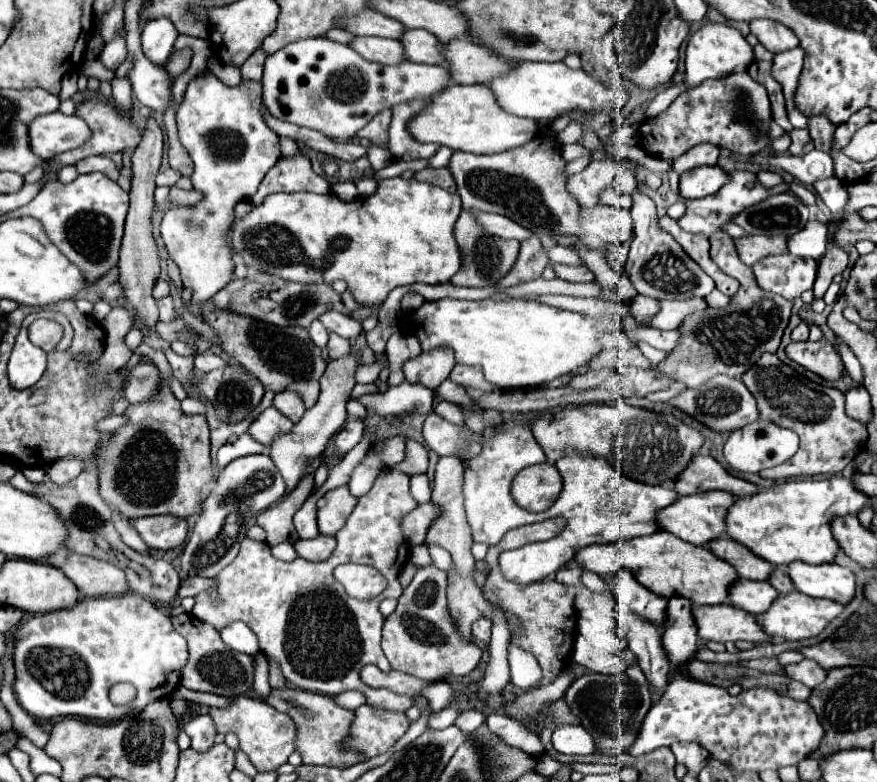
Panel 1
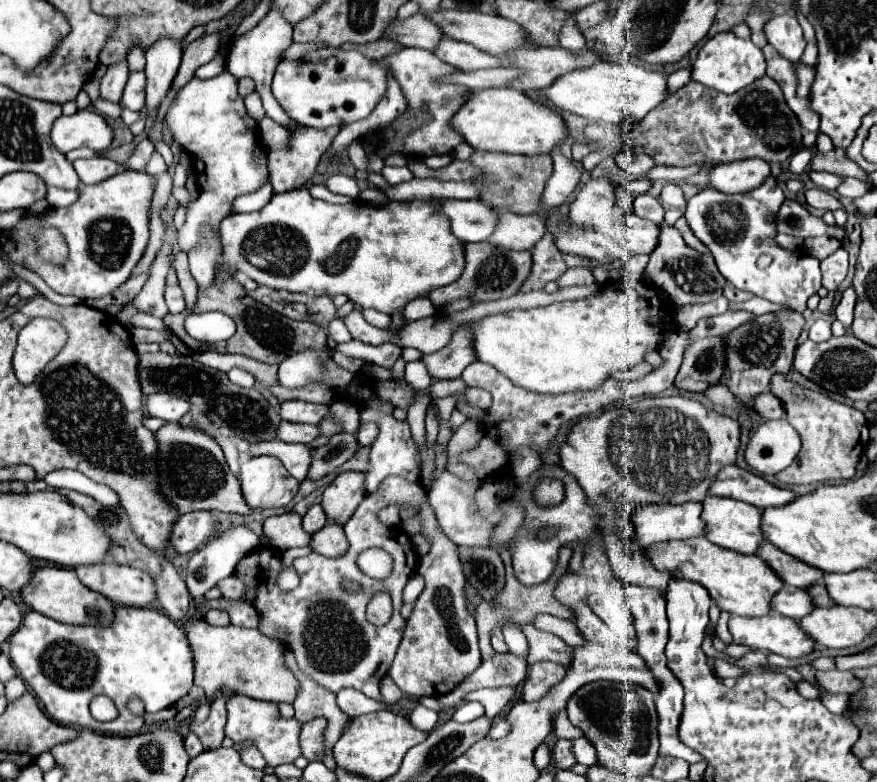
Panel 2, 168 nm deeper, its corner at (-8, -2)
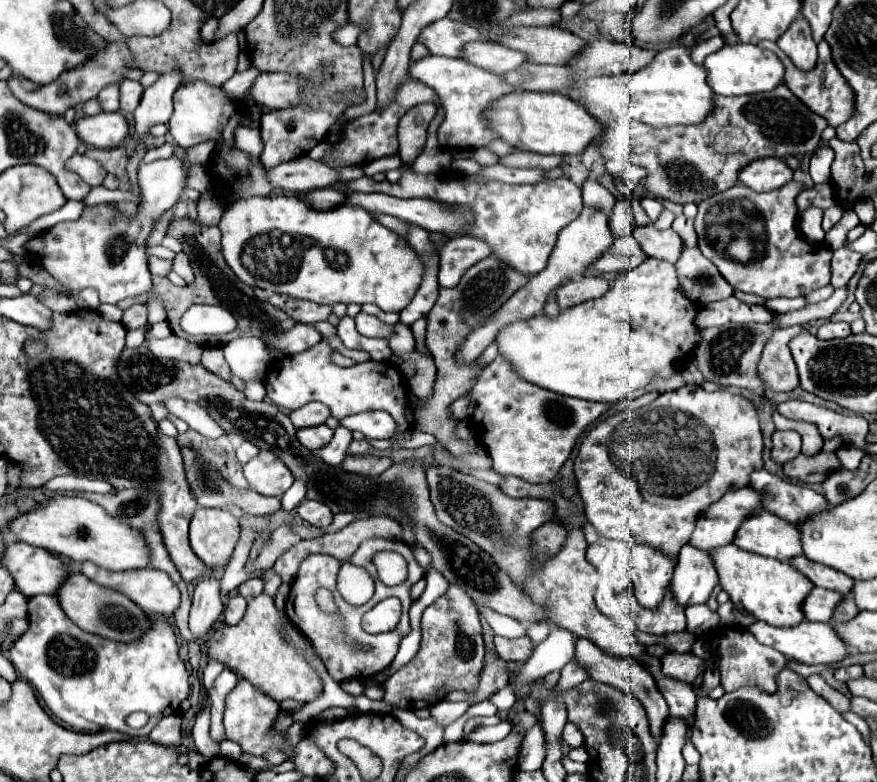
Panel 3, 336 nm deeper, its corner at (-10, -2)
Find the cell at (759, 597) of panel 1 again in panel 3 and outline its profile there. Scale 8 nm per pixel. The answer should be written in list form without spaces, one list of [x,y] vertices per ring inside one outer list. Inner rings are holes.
[[[815,587],[815,591],[809,593],[803,611],[805,617],[809,621],[829,621],[835,613],[837,603],[843,599],[843,595],[835,593],[835,591],[827,591],[827,589],[819,589]]]

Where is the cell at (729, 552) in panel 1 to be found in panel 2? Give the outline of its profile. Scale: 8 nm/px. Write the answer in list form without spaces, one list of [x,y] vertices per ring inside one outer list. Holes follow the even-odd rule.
[[[763,543],[761,549],[757,549],[757,557],[761,557],[785,585],[801,587],[805,589],[807,585],[817,583],[823,573],[817,571],[815,567],[809,567],[807,563],[801,563],[799,559],[793,559],[791,555],[779,551],[771,543]]]

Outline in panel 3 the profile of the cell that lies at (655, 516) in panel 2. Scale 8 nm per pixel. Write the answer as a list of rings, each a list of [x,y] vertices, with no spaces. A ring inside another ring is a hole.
[[[743,487],[739,491],[727,493],[699,517],[689,543],[699,549],[715,549],[733,543],[735,533],[743,521],[757,511],[763,511],[761,499],[763,495],[753,487]]]

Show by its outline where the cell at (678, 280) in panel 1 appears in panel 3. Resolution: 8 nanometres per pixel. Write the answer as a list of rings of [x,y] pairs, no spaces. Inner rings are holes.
[[[685,249],[675,267],[683,283],[683,293],[699,305],[733,295],[733,287],[699,249]]]

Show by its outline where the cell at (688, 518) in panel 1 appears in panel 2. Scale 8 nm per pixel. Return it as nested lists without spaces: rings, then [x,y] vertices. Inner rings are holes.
[[[707,495],[703,501],[703,513],[701,519],[705,519],[705,539],[723,547],[731,549],[743,555],[753,555],[755,549],[761,545],[761,529],[759,529],[759,519],[761,519],[761,509],[735,501],[729,497],[711,497]]]

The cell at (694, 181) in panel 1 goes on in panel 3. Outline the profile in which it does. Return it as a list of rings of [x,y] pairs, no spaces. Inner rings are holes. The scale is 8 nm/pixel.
[[[757,159],[739,173],[739,183],[753,191],[773,191],[793,179],[793,169],[783,159]]]

